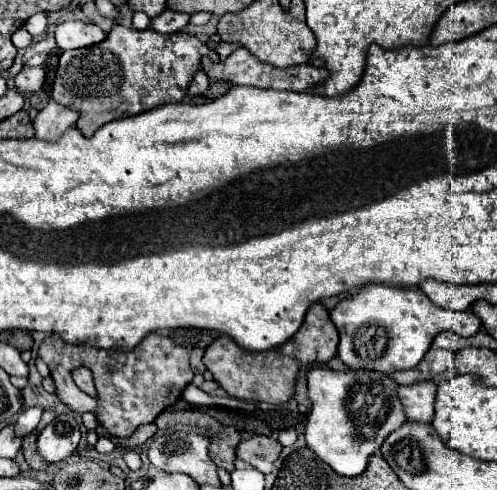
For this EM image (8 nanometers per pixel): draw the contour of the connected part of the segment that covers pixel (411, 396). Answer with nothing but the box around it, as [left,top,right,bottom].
[398,382,436,424]

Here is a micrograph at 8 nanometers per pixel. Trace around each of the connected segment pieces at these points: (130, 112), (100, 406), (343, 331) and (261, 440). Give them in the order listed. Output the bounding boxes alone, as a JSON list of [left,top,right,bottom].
[[52,24,206,138],[38,334,194,436],[330,284,480,376],[236,436,282,474]]

